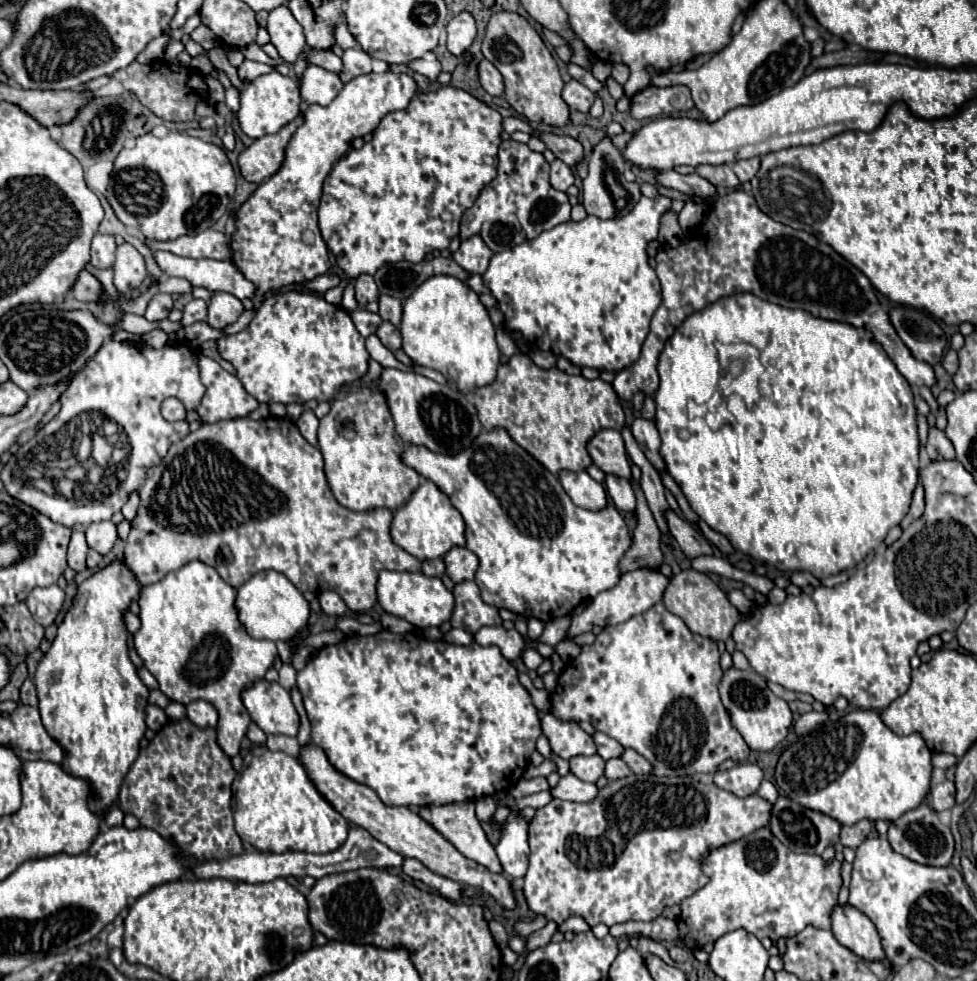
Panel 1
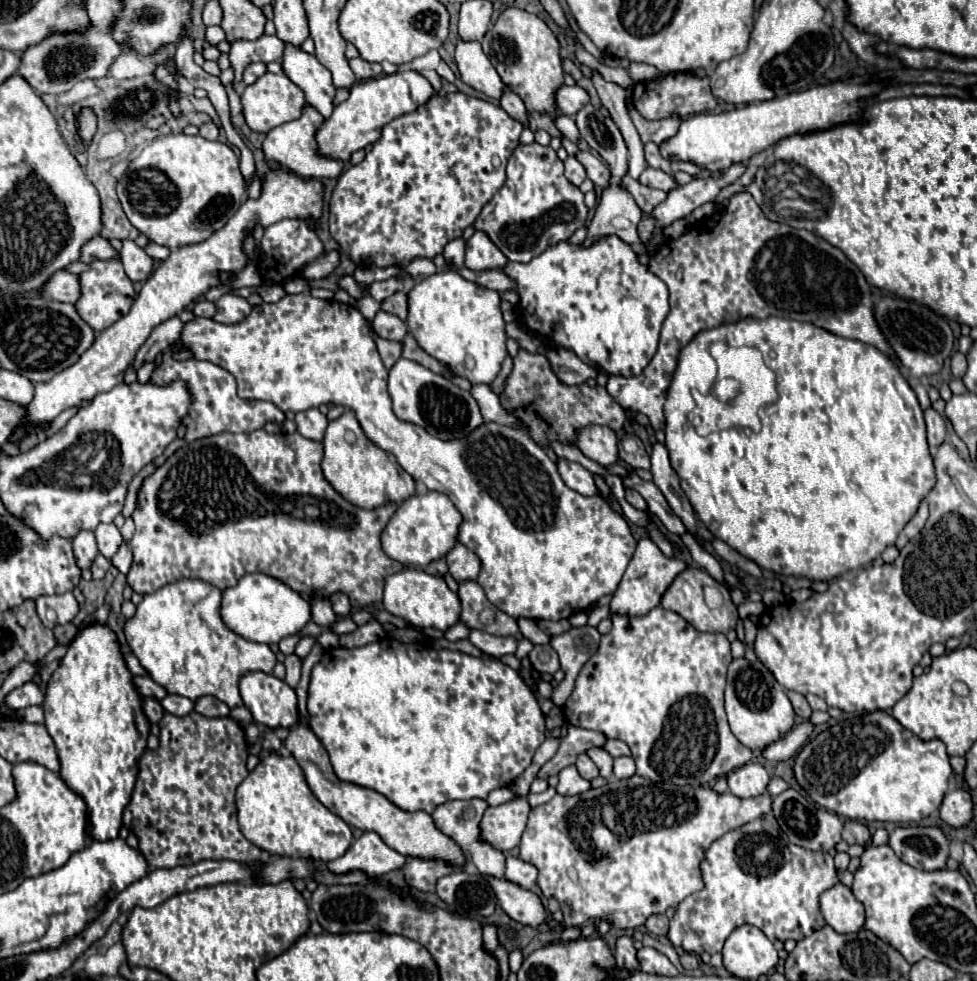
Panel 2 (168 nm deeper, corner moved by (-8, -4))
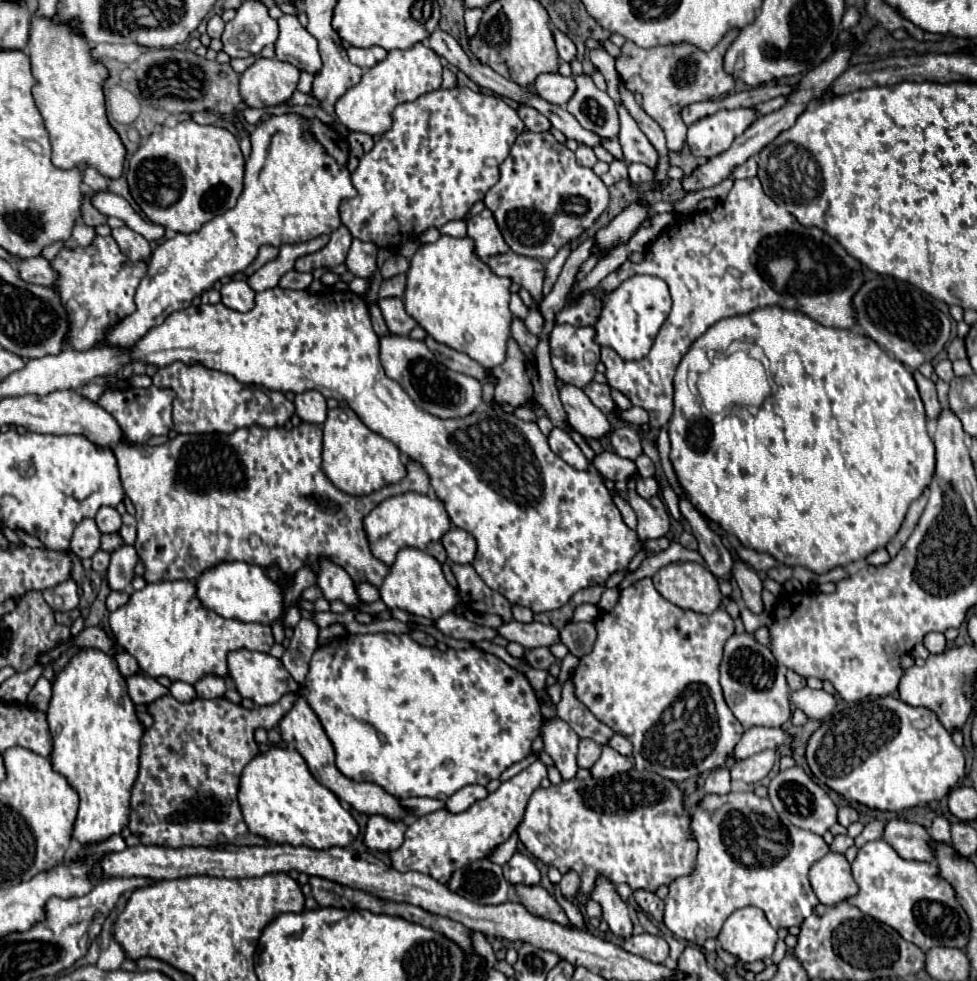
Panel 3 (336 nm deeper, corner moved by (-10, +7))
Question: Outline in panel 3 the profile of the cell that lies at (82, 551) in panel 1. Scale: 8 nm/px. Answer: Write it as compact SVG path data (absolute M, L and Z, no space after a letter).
M83 519L75 531L73 531L73 539L71 539L71 551L77 557L93 557L95 551L99 551L99 539L101 533L95 525L93 519Z

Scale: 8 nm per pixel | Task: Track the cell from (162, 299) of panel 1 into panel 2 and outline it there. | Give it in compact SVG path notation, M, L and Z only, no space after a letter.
M171 316L169 320L165 320L165 324L153 328L151 336L135 356L135 368L139 368L145 360L153 360L159 352L167 350L173 342L181 338L181 332L183 332L183 322L179 320L179 316Z

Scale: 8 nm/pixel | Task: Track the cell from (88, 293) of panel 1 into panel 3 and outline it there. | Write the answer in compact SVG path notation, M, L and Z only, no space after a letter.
M31 257L27 261L19 261L17 271L19 277L23 277L23 281L43 287L49 287L57 279L57 273L49 267L49 261L43 257Z

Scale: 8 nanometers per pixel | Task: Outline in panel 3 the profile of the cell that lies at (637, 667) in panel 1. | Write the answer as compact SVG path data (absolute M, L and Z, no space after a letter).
M649 577L635 581L631 587L621 591L621 599L619 603L609 611L603 613L597 623L597 641L595 647L589 655L581 657L575 673L573 673L573 683L575 683L575 695L581 703L587 705L587 709L599 719L603 721L607 727L611 727L615 733L625 735L627 739L631 739L633 743L633 761L635 761L635 769L643 769L643 771L651 771L651 773L659 773L661 777L667 777L669 781L681 783L689 777L699 777L703 771L711 771L721 767L727 761L727 755L733 751L735 743L741 739L743 735L743 725L739 725L739 721L735 719L735 715L731 713L731 709L727 707L723 693L721 693L721 685L719 685L719 663L723 657L723 645L725 641L735 633L733 629L733 619L729 617L729 613L725 609L717 609L711 615L701 615L695 611L685 611L673 603L669 603L665 597L661 597L661 593L653 587L653 581Z

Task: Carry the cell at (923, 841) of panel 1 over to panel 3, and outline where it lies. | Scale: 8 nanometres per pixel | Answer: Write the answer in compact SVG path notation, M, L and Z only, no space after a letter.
M891 819L885 825L883 839L903 857L915 861L935 859L935 849L931 847L931 835L925 827L909 823L903 819Z

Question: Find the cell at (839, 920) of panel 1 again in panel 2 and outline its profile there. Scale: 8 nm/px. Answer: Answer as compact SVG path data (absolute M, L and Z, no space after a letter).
M837 884L829 890L825 890L819 898L821 902L821 914L825 922L841 934L859 932L865 928L865 910L863 904L853 896L853 892Z

